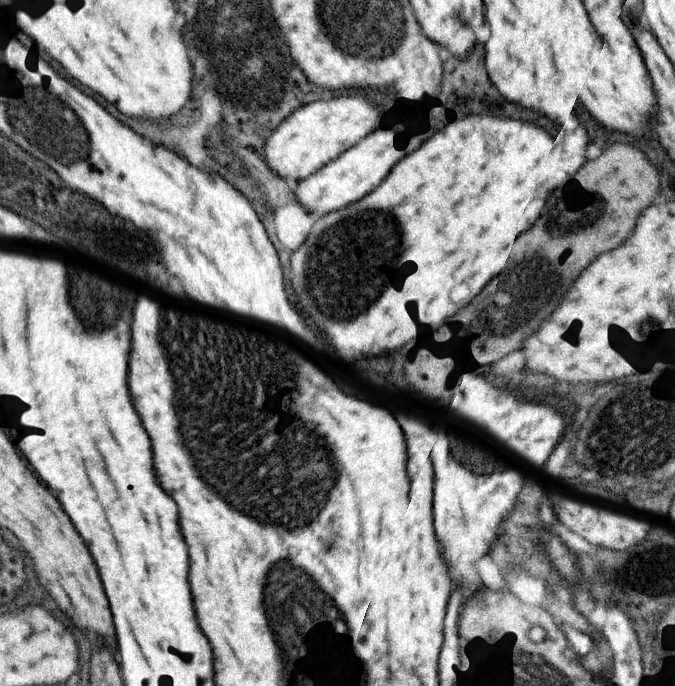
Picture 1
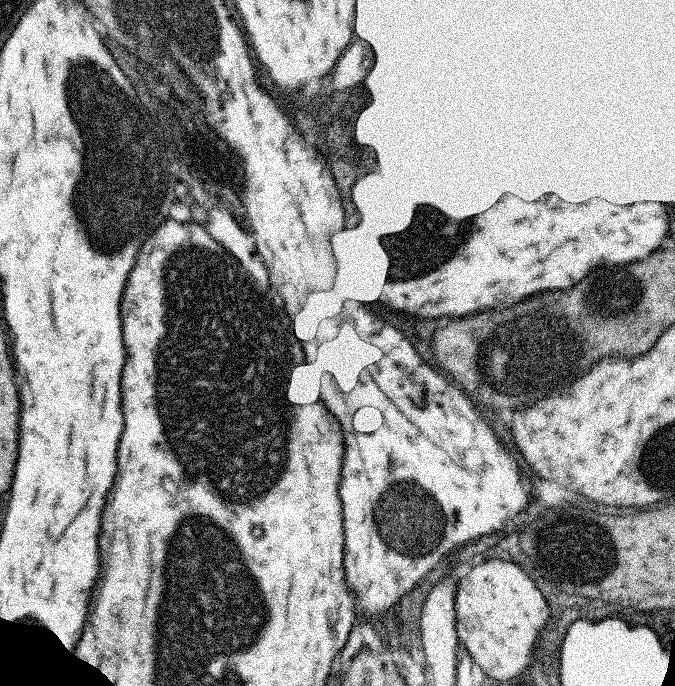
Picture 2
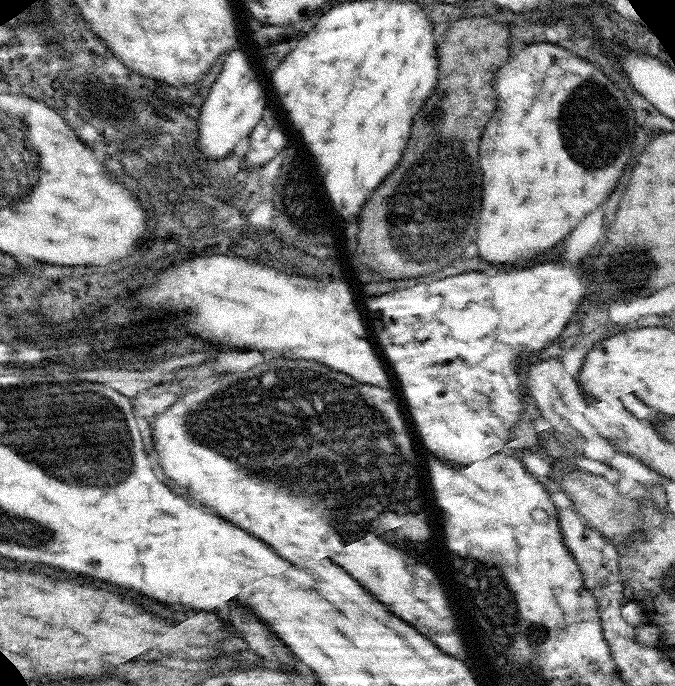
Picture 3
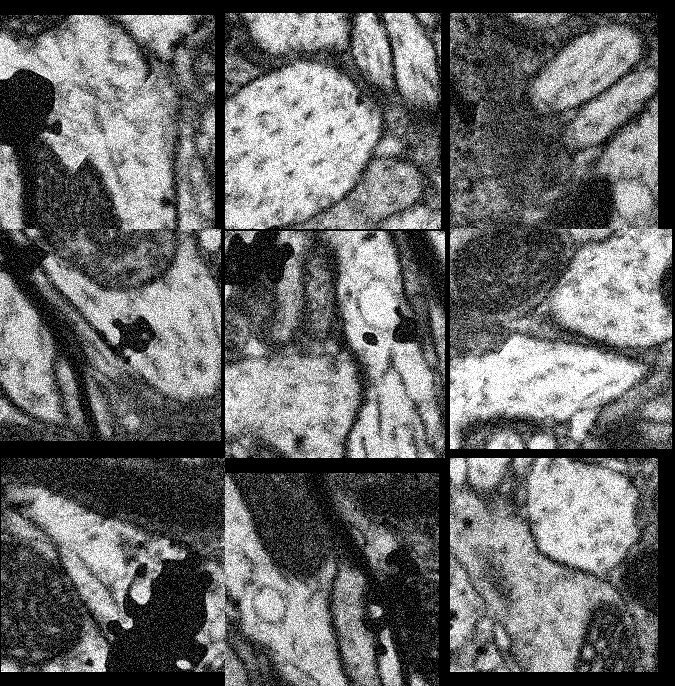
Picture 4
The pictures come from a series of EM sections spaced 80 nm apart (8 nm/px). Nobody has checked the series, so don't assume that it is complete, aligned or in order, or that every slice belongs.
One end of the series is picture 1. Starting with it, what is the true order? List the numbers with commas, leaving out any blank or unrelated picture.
1, 2, 3, 4

